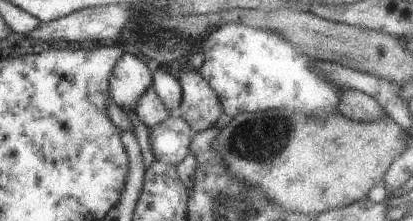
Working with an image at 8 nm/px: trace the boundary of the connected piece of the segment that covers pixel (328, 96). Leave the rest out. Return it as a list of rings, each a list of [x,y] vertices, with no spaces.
[[[222,24],[220,28],[207,32],[199,47],[193,49],[205,53],[205,60],[198,72],[217,94],[223,113],[232,118],[241,112],[258,112],[275,108],[285,108],[307,117],[321,116],[325,119],[327,114],[339,112],[338,101],[343,87],[339,88],[317,74],[312,68],[317,60],[299,52],[275,30],[252,28],[245,24]]]

